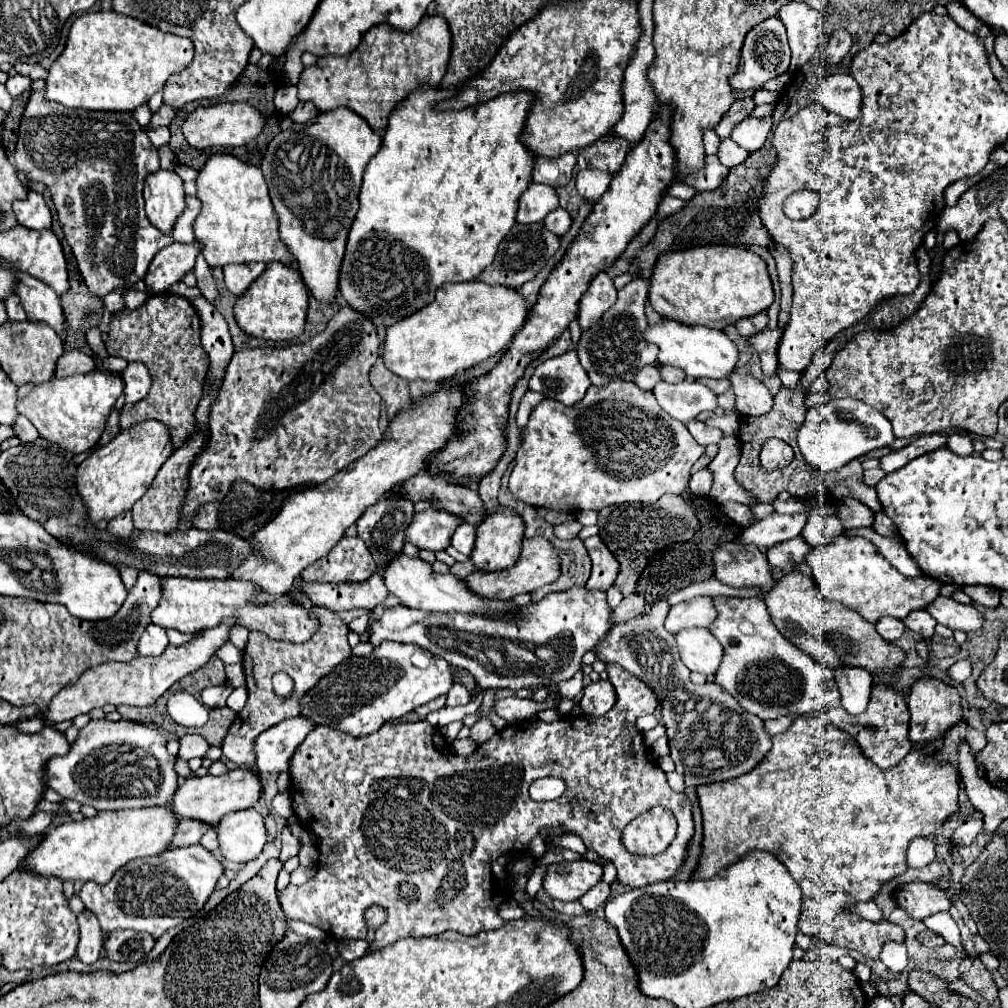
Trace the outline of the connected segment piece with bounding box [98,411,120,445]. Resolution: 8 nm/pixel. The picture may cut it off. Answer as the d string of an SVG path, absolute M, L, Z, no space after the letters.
M112 411L110 413L110 417L108 417L108 423L106 423L106 429L104 429L104 433L102 433L102 437L100 437L100 441L98 441L98 445L106 445L112 437L116 437L118 433L120 433L120 425L118 425L118 411Z

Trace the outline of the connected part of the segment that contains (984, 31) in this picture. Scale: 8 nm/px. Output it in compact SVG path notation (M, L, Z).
M962 1L948 3L946 9L948 9L948 15L950 15L962 29L966 29L966 31L982 37L982 39L984 39L984 45L986 45L986 49L988 49L988 53L990 53L990 61L996 59L996 55L994 55L994 33L990 31L990 27L986 27L984 23L980 23L980 21L964 7Z

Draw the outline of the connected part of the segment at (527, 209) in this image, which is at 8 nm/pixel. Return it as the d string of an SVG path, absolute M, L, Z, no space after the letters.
M532 183L528 191L520 197L520 207L516 221L518 223L540 223L550 211L560 207L556 189L540 183Z

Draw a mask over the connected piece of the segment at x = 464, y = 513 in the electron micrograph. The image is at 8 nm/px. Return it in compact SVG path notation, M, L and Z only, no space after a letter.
M416 475L408 481L404 481L402 487L406 491L406 495L404 495L406 499L412 499L412 501L432 499L434 507L456 513L472 525L478 525L482 521L484 509L482 509L478 493L474 489L448 485L440 477L436 479L432 475Z

